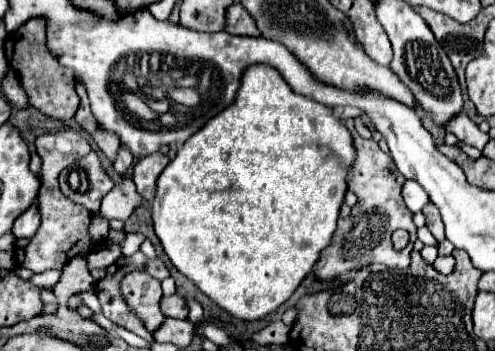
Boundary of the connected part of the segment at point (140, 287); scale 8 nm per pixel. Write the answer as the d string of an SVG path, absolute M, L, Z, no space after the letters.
M132 271L120 281L120 291L126 305L144 321L146 329L152 333L164 321L164 315L158 307L162 297L160 281L142 271Z

